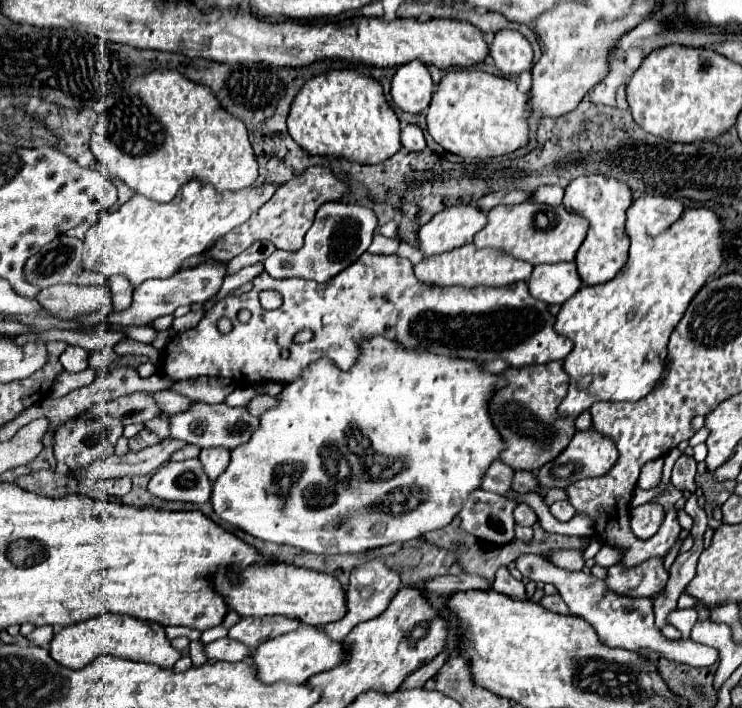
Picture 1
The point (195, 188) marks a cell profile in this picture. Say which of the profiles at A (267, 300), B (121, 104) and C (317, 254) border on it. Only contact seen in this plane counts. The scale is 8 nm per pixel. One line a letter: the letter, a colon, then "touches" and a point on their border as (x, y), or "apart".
A: apart
B: touches (188, 182)
C: apart

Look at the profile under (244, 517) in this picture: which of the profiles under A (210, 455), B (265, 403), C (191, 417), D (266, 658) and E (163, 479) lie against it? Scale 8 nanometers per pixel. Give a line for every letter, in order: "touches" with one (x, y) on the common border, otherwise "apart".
A: touches (225, 469)
B: touches (273, 407)
C: touches (249, 437)
D: apart
E: touches (211, 492)

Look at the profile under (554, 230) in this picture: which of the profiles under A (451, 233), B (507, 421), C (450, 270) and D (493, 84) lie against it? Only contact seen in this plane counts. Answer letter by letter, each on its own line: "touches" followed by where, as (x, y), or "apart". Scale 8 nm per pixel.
A: touches (480, 228)
B: apart
C: touches (505, 252)
D: apart

